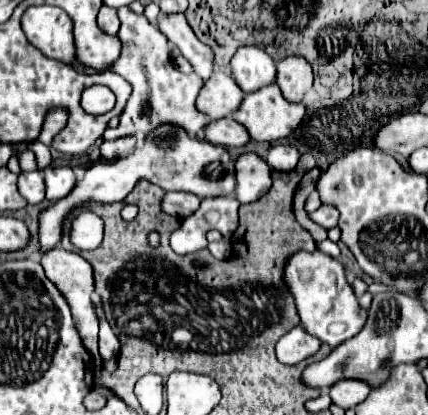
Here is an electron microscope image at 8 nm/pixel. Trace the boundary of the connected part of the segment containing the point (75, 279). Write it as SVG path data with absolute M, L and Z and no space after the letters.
M55 248L55 250L49 250L47 254L43 254L41 258L41 266L45 270L45 276L65 294L65 296L71 296L71 310L75 314L75 322L79 326L79 334L83 338L83 344L85 348L93 354L94 370L99 371L103 367L103 360L98 350L98 332L99 322L95 318L95 312L93 312L93 304L91 304L91 292L93 292L93 268L87 260L83 260L79 254L73 254L73 252L67 252L63 248Z

